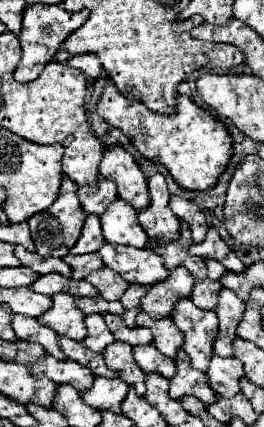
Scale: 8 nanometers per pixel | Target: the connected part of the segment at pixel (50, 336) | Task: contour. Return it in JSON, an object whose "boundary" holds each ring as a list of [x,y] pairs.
{"boundary":[[[40,327],[40,333],[34,337],[34,341],[36,343],[40,343],[44,349],[46,349],[46,353],[48,355],[52,355],[52,357],[56,357],[56,359],[66,359],[66,355],[60,351],[60,347],[58,347],[58,335],[56,335],[56,331],[52,331],[52,329],[48,329],[48,327]]]}

